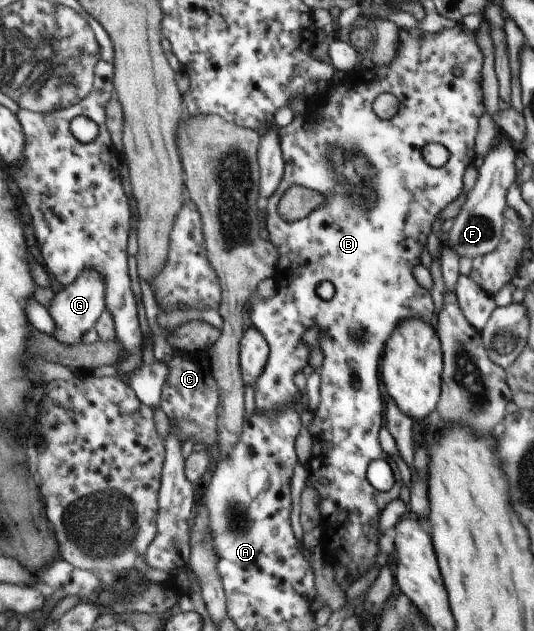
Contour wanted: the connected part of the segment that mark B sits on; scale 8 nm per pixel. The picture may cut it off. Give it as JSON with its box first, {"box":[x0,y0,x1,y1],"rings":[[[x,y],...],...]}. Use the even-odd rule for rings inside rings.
{"box":[246,22,484,579],"rings":[[[458,22],[452,28],[443,28],[442,31],[437,33],[423,32],[423,30],[414,27],[401,28],[398,30],[397,36],[399,36],[399,44],[397,44],[397,50],[395,50],[393,60],[391,60],[387,66],[377,66],[373,64],[369,69],[361,68],[349,73],[344,73],[344,76],[339,78],[337,82],[335,80],[330,82],[329,86],[327,86],[327,92],[316,97],[316,100],[310,104],[304,116],[302,114],[293,115],[292,121],[289,122],[289,124],[277,129],[280,152],[284,159],[284,172],[279,186],[273,191],[273,194],[269,196],[266,207],[264,208],[266,235],[269,236],[269,240],[272,241],[272,244],[276,245],[280,259],[275,269],[274,278],[276,289],[275,294],[265,300],[263,300],[263,298],[257,298],[255,293],[253,293],[247,299],[246,311],[252,326],[255,326],[255,328],[261,332],[261,336],[264,336],[265,342],[267,342],[269,348],[265,366],[261,374],[257,376],[257,380],[255,380],[255,414],[263,414],[263,412],[269,412],[270,410],[275,412],[275,410],[285,408],[285,404],[291,404],[291,394],[293,394],[293,392],[289,392],[289,376],[293,376],[293,374],[297,372],[297,336],[301,336],[309,326],[319,326],[319,334],[321,334],[321,348],[319,349],[319,353],[322,354],[323,360],[320,368],[319,404],[317,404],[317,408],[312,411],[313,417],[311,418],[310,424],[307,426],[313,443],[311,444],[312,459],[310,459],[309,464],[306,465],[306,472],[308,473],[306,482],[309,482],[309,484],[317,490],[317,496],[319,496],[319,500],[317,500],[319,514],[321,514],[319,524],[321,524],[323,530],[325,530],[325,540],[322,542],[322,548],[324,549],[326,557],[323,558],[323,560],[326,561],[325,564],[329,565],[335,563],[341,564],[341,566],[345,568],[346,576],[354,579],[363,576],[369,568],[377,568],[377,570],[380,570],[380,568],[383,568],[383,566],[387,564],[387,554],[377,548],[377,540],[379,540],[379,537],[382,535],[381,532],[377,530],[377,524],[382,509],[390,501],[397,499],[399,489],[402,485],[399,470],[397,470],[395,462],[393,462],[393,459],[387,456],[387,454],[383,454],[383,450],[379,448],[379,442],[377,442],[377,430],[381,428],[381,410],[383,410],[383,402],[381,402],[381,396],[379,396],[377,358],[381,356],[381,352],[384,352],[383,346],[388,342],[389,336],[392,336],[393,328],[397,327],[399,320],[409,320],[409,318],[417,318],[417,320],[423,320],[423,322],[429,322],[429,320],[435,322],[437,320],[437,304],[433,304],[433,292],[429,292],[429,288],[422,288],[421,284],[417,284],[417,276],[413,276],[413,267],[421,265],[421,253],[427,251],[426,244],[429,244],[429,236],[435,234],[433,232],[433,224],[437,224],[437,219],[441,219],[439,218],[441,212],[444,211],[444,208],[447,207],[452,200],[457,199],[463,194],[465,190],[464,171],[467,170],[468,166],[472,164],[474,160],[473,148],[475,136],[477,136],[477,122],[479,122],[479,118],[481,118],[484,111],[480,86],[483,56],[481,56],[481,48],[477,46],[477,40],[475,40],[475,34],[473,34],[473,32],[464,29],[462,24]],[[455,68],[461,70],[461,76],[453,76],[453,70],[455,70]],[[382,92],[390,92],[398,100],[398,109],[389,120],[379,119],[371,110],[371,100]],[[433,142],[443,144],[443,146],[447,148],[447,152],[449,152],[449,160],[447,160],[441,168],[431,168],[431,166],[423,160],[421,154],[423,146]],[[290,185],[299,185],[303,188],[313,190],[313,192],[319,192],[319,194],[325,198],[325,204],[319,206],[319,208],[315,208],[315,210],[311,210],[311,212],[301,220],[285,222],[285,220],[279,218],[276,206],[281,195]],[[289,267],[297,268],[295,275],[284,274],[284,269]],[[325,280],[330,282],[334,288],[332,297],[326,301],[319,298],[315,292],[317,285]],[[353,320],[357,320],[359,326],[361,326],[361,334],[355,336],[355,338],[351,336],[351,334],[355,332]],[[377,459],[387,462],[389,468],[391,468],[394,482],[393,486],[391,486],[388,491],[377,491],[367,482],[365,476],[367,466],[369,466],[370,462]]]}

